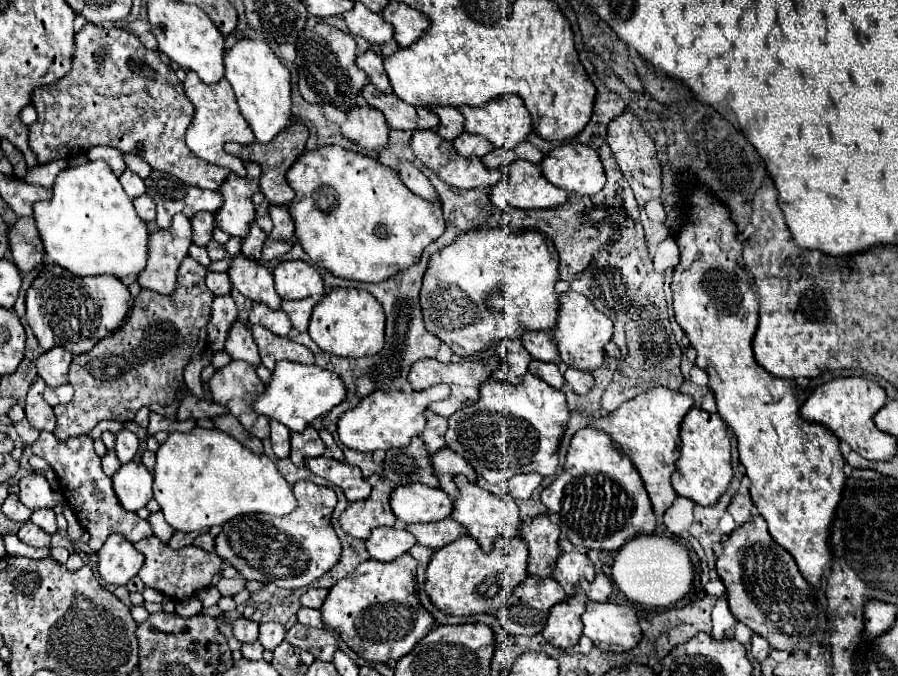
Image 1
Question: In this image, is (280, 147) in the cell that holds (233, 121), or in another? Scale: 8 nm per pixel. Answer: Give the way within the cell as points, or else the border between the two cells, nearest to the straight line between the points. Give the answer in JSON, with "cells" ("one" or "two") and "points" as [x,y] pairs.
{"cells":"two","points":[[245,162],[239,157],[225,152],[223,150],[224,145],[229,142],[241,144],[255,142]]}

